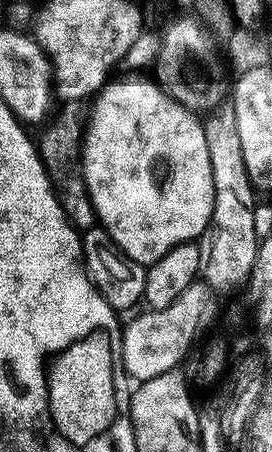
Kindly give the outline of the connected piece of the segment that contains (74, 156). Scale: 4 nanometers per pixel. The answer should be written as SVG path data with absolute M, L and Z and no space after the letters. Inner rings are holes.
M67 106L63 113L52 119L42 129L39 140L37 136L37 147L39 158L43 162L43 168L47 171L47 177L51 179L51 190L59 200L63 213L76 229L86 230L96 227L95 211L91 205L91 199L87 196L87 188L83 185L83 174L81 171L81 135L83 124L81 112L79 116L78 107ZM51 124L51 125L50 125ZM48 127L48 128L47 128ZM47 128L47 129L46 129Z

